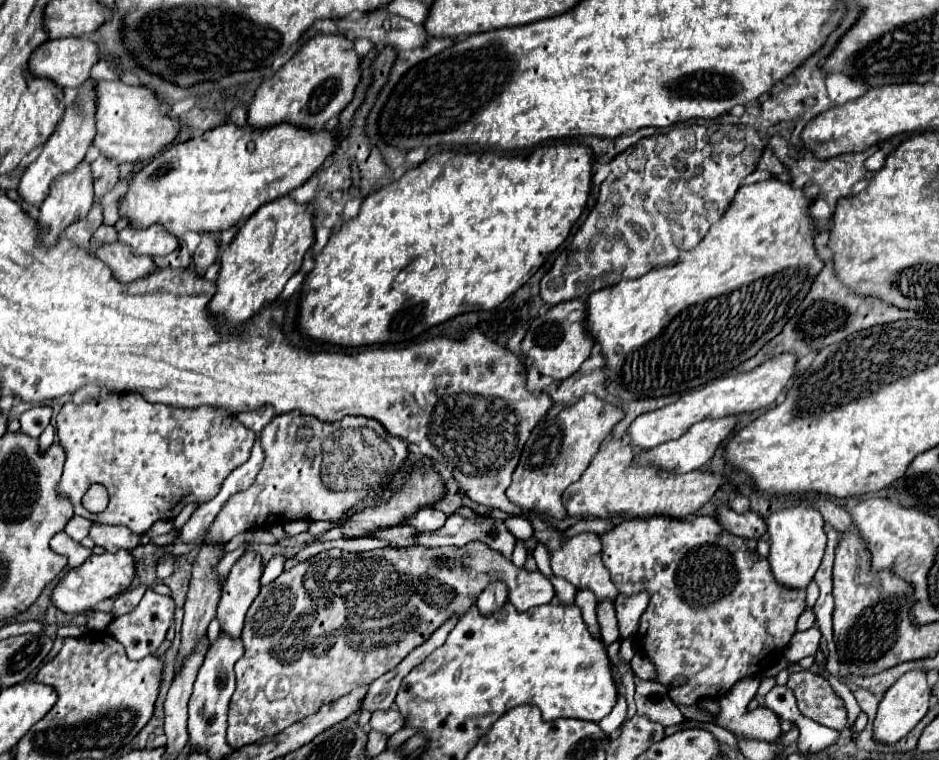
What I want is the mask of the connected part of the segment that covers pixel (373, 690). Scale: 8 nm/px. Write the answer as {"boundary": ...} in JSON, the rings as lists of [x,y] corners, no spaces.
{"boundary":[[[453,617],[453,621],[441,625],[441,629],[437,629],[437,633],[433,633],[433,637],[429,637],[429,641],[425,641],[425,645],[413,649],[395,669],[391,669],[389,673],[385,673],[383,677],[373,681],[367,689],[367,695],[361,701],[359,711],[373,711],[373,709],[393,707],[393,701],[395,701],[395,695],[397,695],[397,689],[399,689],[403,677],[415,665],[419,665],[429,653],[433,653],[435,649],[439,649],[445,643],[445,639],[447,639],[449,631],[455,627],[455,623],[457,623],[457,617]]]}

